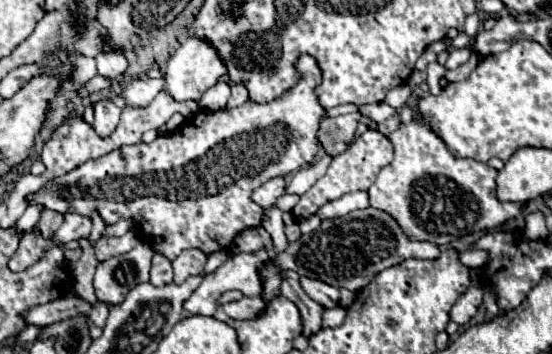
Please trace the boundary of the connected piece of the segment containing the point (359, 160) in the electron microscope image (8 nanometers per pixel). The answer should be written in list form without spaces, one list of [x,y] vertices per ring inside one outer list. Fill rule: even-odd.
[[[368,128],[364,134],[360,134],[360,136],[352,142],[352,146],[350,146],[344,154],[332,158],[332,162],[330,162],[326,174],[324,174],[306,194],[300,196],[300,202],[298,202],[298,204],[294,206],[294,210],[292,210],[294,220],[296,220],[296,222],[302,222],[302,220],[314,216],[326,202],[338,200],[338,198],[342,198],[344,194],[358,192],[358,190],[364,190],[364,192],[366,192],[366,190],[374,184],[374,180],[376,180],[380,168],[384,168],[386,164],[390,164],[392,158],[394,158],[394,148],[392,148],[390,140],[388,140],[384,134],[380,134],[378,130],[370,130],[370,128]]]

